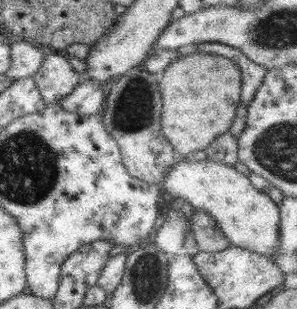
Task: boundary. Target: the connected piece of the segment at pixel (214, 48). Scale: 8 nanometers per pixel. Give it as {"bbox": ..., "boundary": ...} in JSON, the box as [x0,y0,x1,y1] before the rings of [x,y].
{"bbox":[197,43,267,106],"boundary":[[[212,43],[208,46],[204,46],[203,44],[198,45],[197,50],[199,52],[205,51],[217,56],[221,55],[222,57],[231,59],[231,61],[237,64],[243,76],[243,89],[240,92],[241,102],[247,106],[253,97],[255,97],[257,89],[261,87],[263,77],[267,74],[267,69],[253,64],[253,62],[245,56],[245,53],[223,43]]]}

